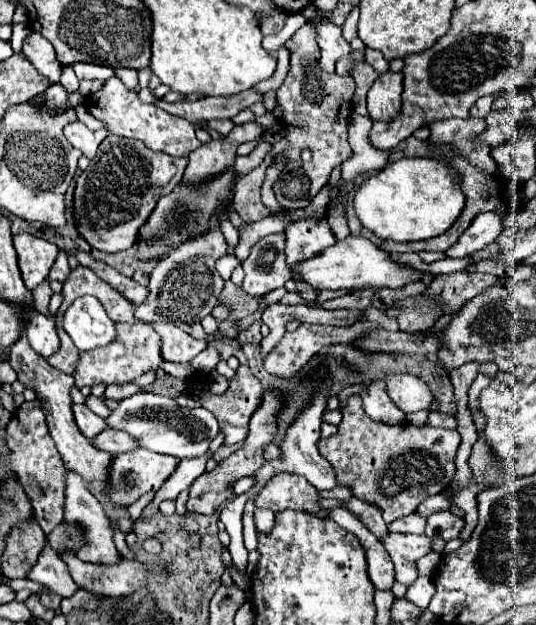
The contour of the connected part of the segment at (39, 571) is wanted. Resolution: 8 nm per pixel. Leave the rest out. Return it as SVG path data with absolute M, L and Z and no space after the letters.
M49 542L45 544L45 548L39 556L39 562L31 568L27 578L47 586L51 592L55 592L63 598L71 596L77 590L77 584L71 580L69 570L65 568L65 562L61 562L61 558L57 556L57 552L51 548Z

